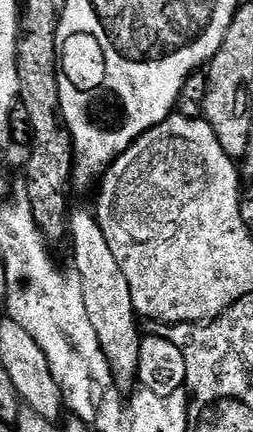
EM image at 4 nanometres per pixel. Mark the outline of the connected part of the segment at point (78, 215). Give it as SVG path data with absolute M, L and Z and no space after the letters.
M74 210L69 217L67 235L70 240L73 238L71 267L83 285L83 305L87 305L87 317L99 336L99 345L103 345L103 357L111 365L118 389L122 393L132 392L138 382L143 331L137 328L139 316L131 301L131 285L127 285L127 277L123 277L123 269L119 269L119 261L115 261L115 253L111 253L111 245L107 245L107 237L103 237L103 229L92 210Z

